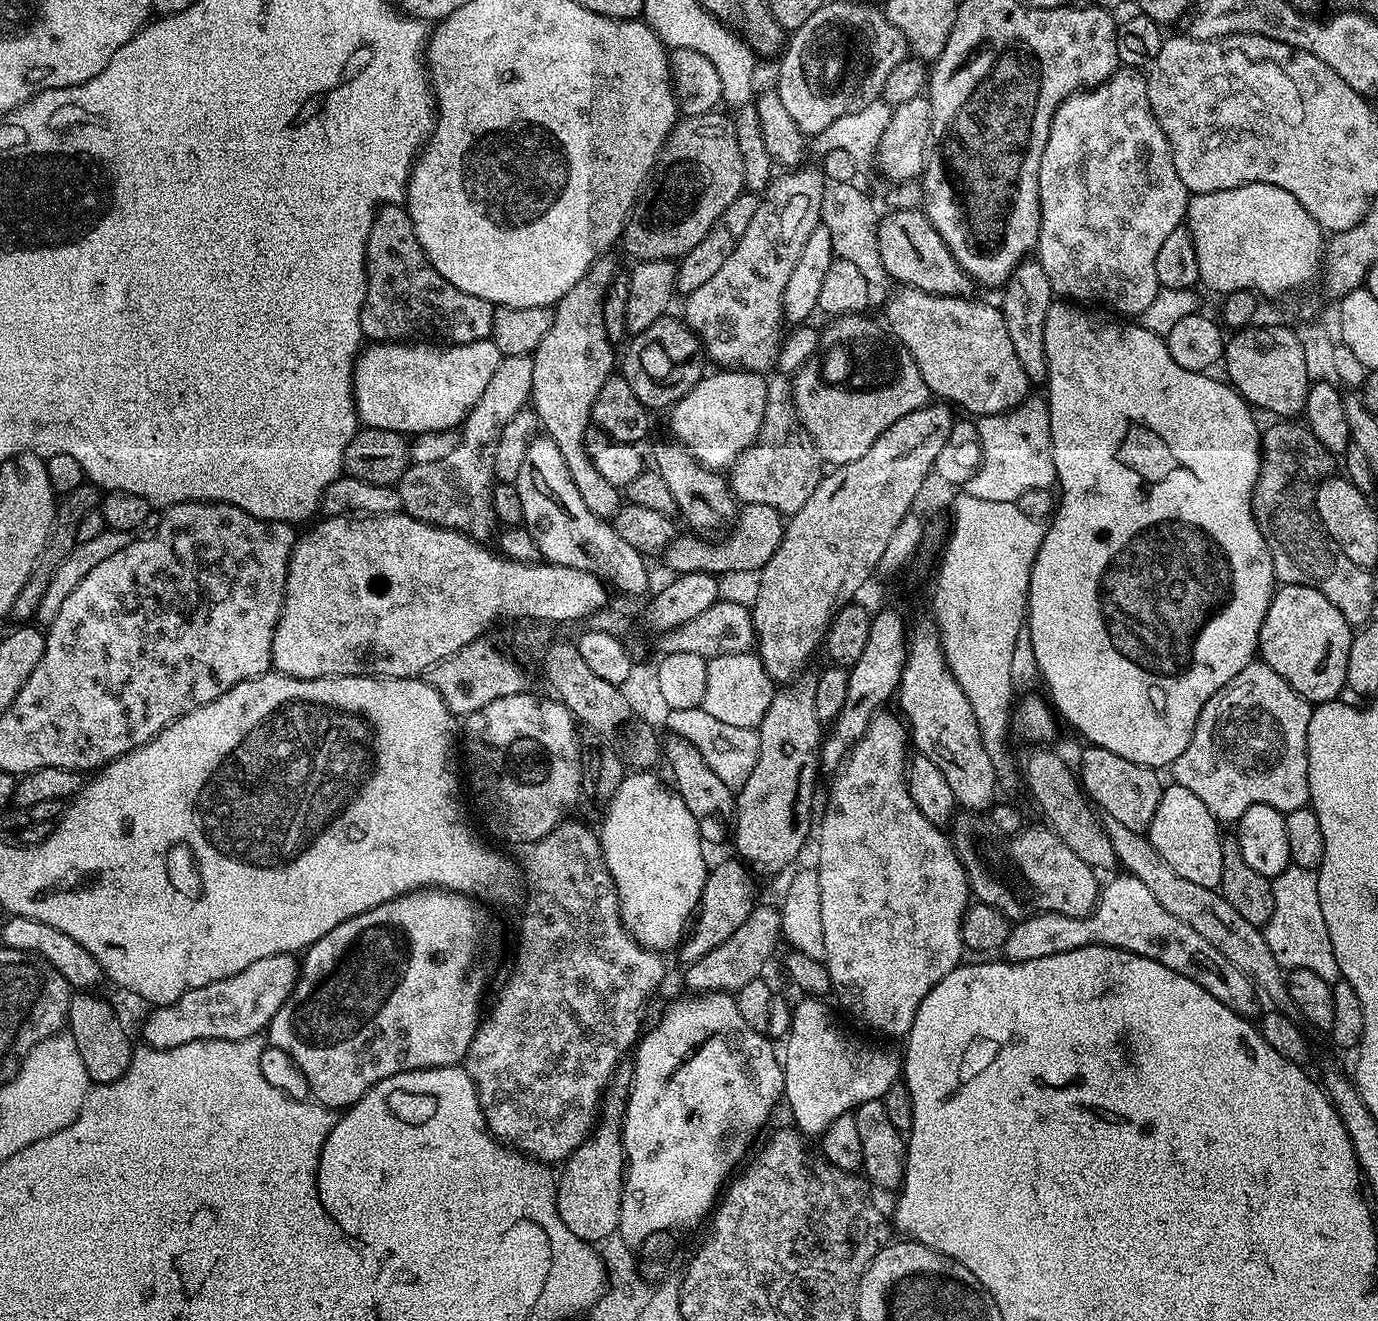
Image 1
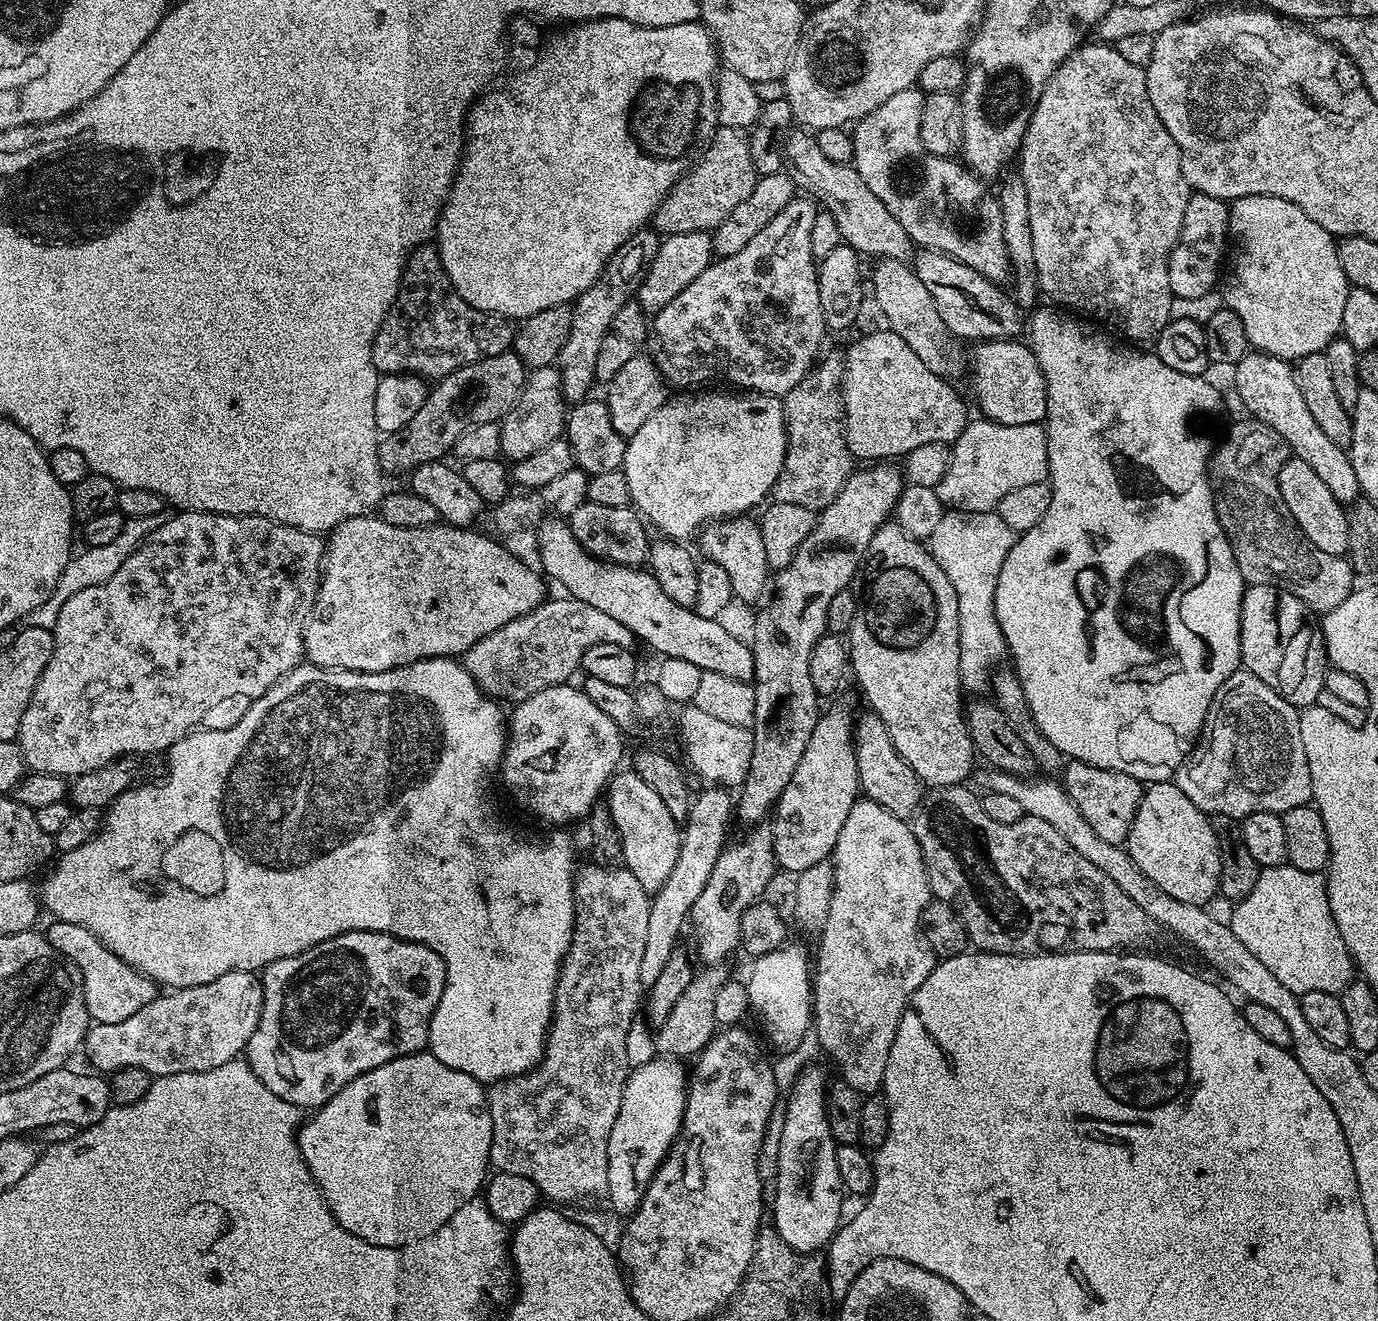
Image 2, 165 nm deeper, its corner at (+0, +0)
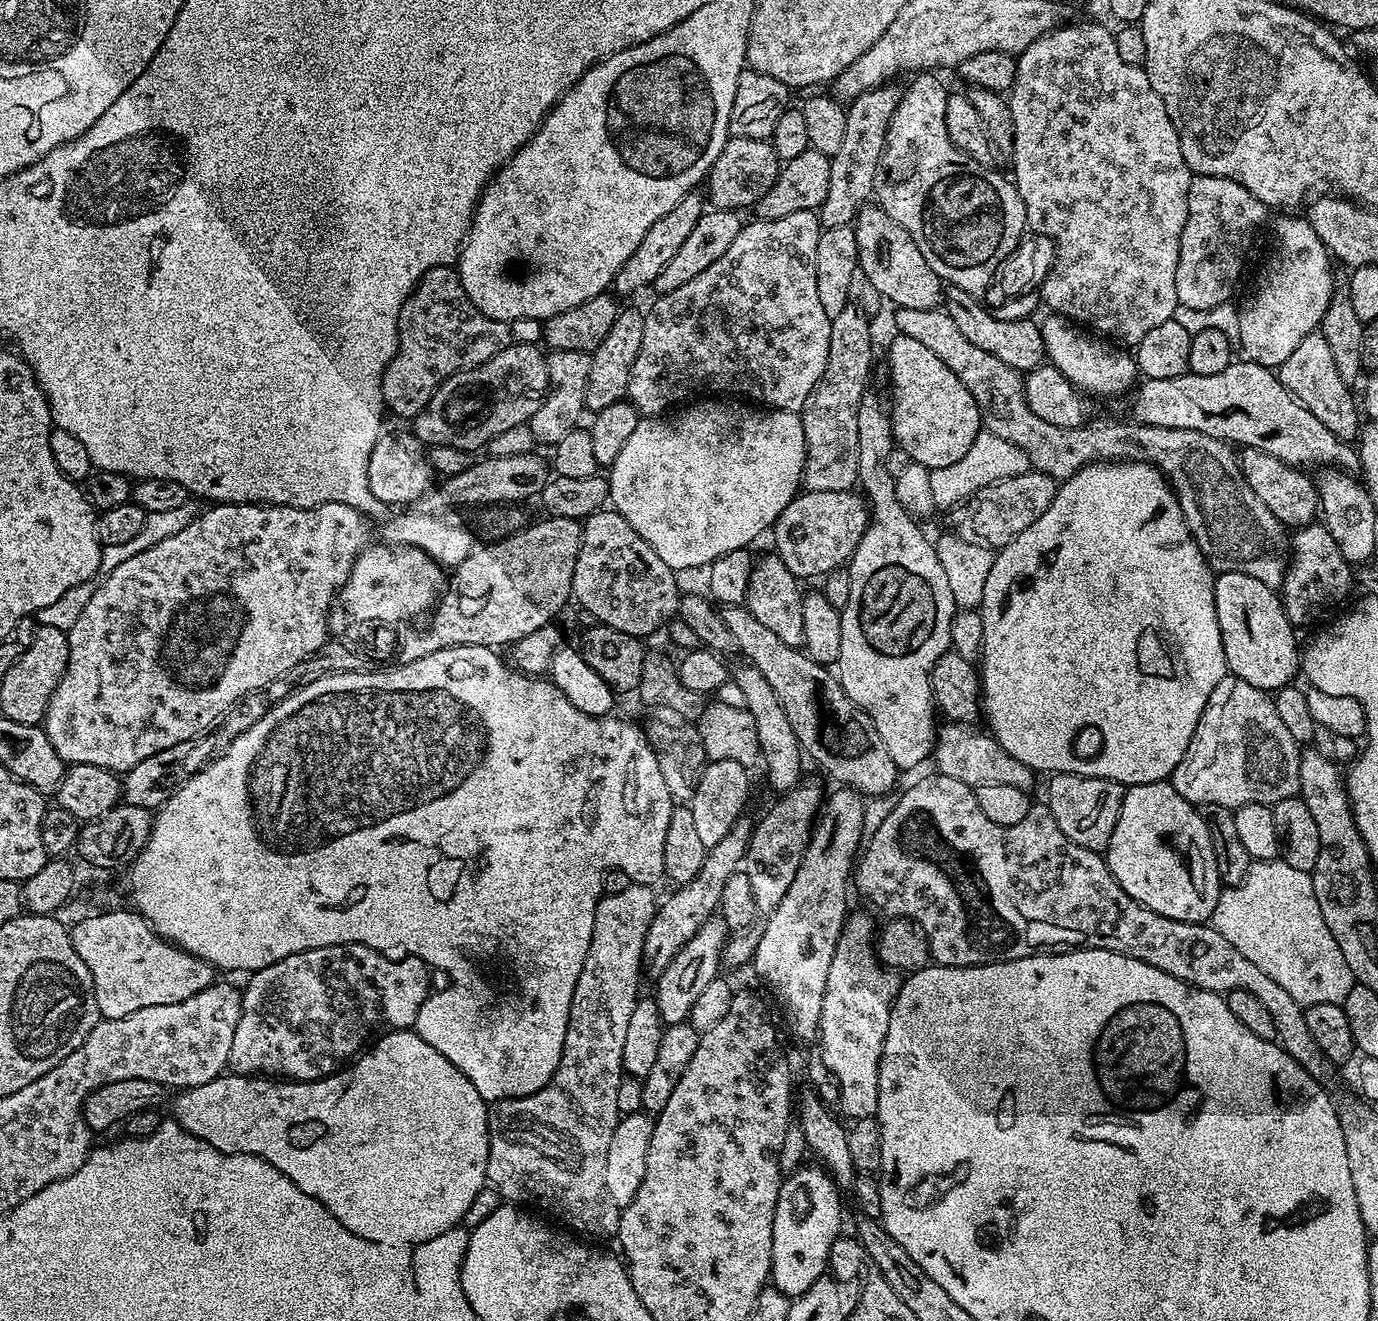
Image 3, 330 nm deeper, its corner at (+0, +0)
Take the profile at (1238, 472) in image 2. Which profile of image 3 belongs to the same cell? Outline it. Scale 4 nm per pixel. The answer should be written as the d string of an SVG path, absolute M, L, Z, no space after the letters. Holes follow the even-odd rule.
M896 308L896 332L906 338L915 338L922 346L929 348L936 357L942 358L956 377L970 390L974 402L980 407L981 425L990 434L998 434L998 438L1006 438L1006 442L1014 442L1018 450L1026 454L1029 465L1035 471L1052 476L1057 482L1068 480L1087 464L1097 462L1119 462L1122 460L1143 460L1146 464L1155 464L1164 479L1172 485L1176 500L1184 515L1186 526L1206 562L1217 573L1241 572L1250 574L1250 578L1258 578L1267 588L1279 589L1284 582L1286 557L1290 552L1290 544L1286 539L1285 525L1267 509L1265 502L1258 498L1247 485L1246 478L1240 469L1238 452L1227 440L1210 438L1210 434L1202 434L1198 430L1178 430L1166 426L1150 426L1149 424L1095 424L1089 423L1083 428L1063 428L1053 426L1043 418L1038 418L1034 410L1030 410L1030 402L1026 402L1024 393L1024 376L1010 365L1006 365L994 354L986 353L981 347L974 346L961 333L947 310L914 310L913 308Z

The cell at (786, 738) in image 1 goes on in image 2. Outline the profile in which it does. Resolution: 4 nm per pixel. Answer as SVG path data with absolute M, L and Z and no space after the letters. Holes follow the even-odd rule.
M752 826L741 840L723 847L720 857L710 873L706 887L694 902L690 915L690 930L696 935L696 952L699 963L724 964L732 951L741 947L742 916L765 895L768 883L778 873L776 855L772 853L772 829Z

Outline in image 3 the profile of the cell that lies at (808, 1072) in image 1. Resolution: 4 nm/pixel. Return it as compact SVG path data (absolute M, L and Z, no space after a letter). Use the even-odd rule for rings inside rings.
M801 1166L796 1171L787 1173L783 1177L776 1203L770 1284L789 1298L798 1297L810 1290L810 1286L814 1286L814 1282L825 1275L832 1247L841 1235L841 1189L827 1168L815 1167Z

